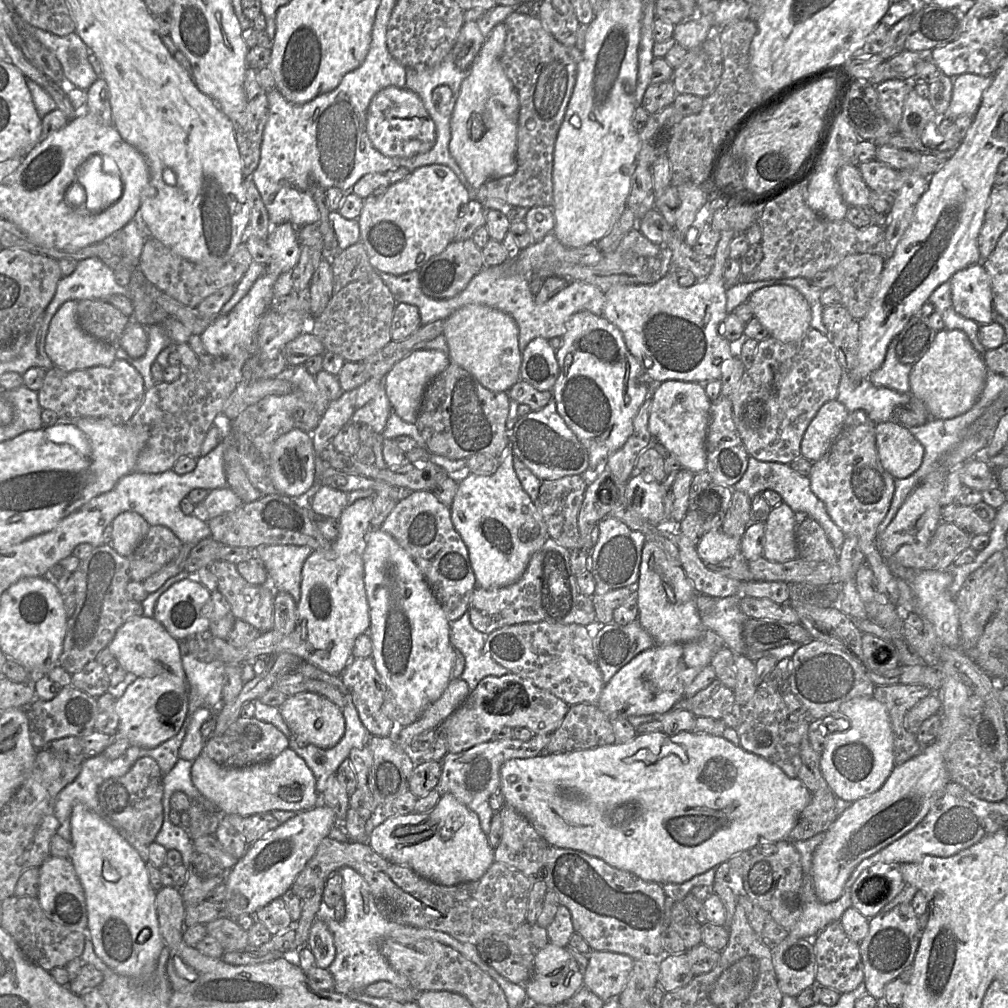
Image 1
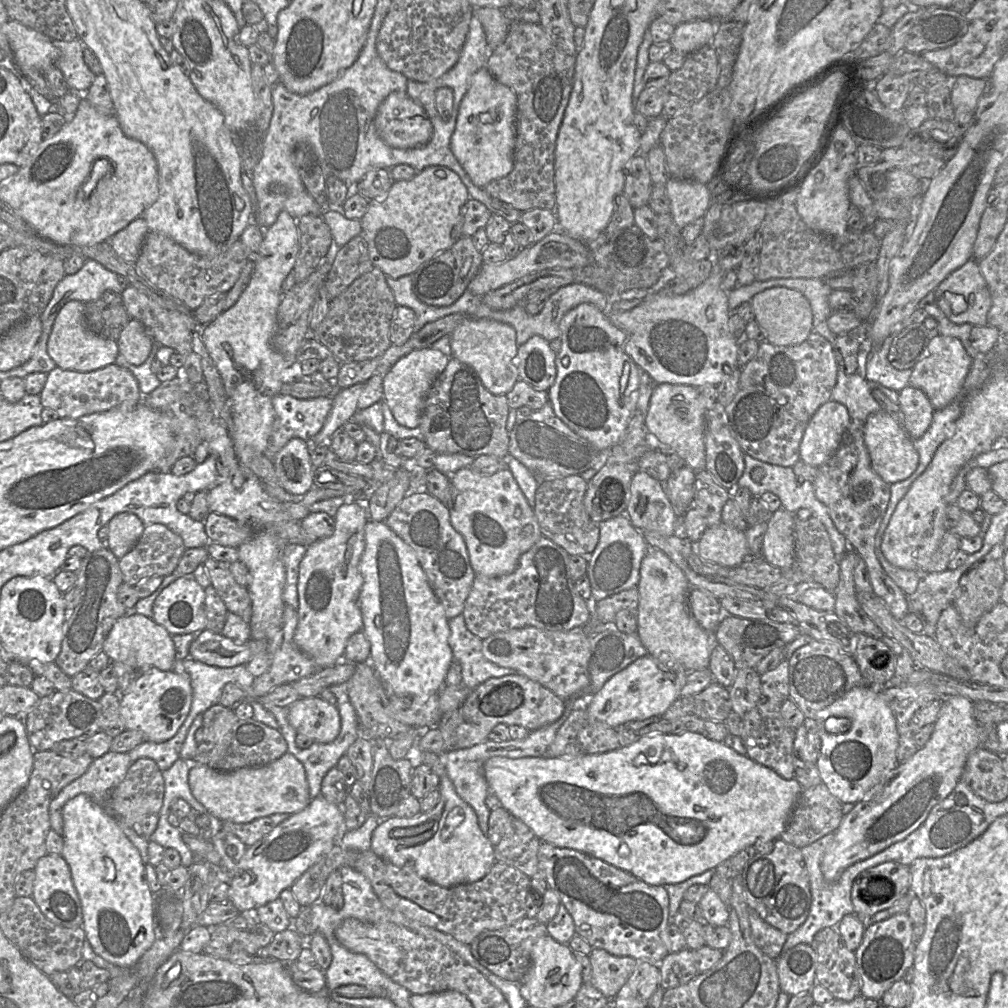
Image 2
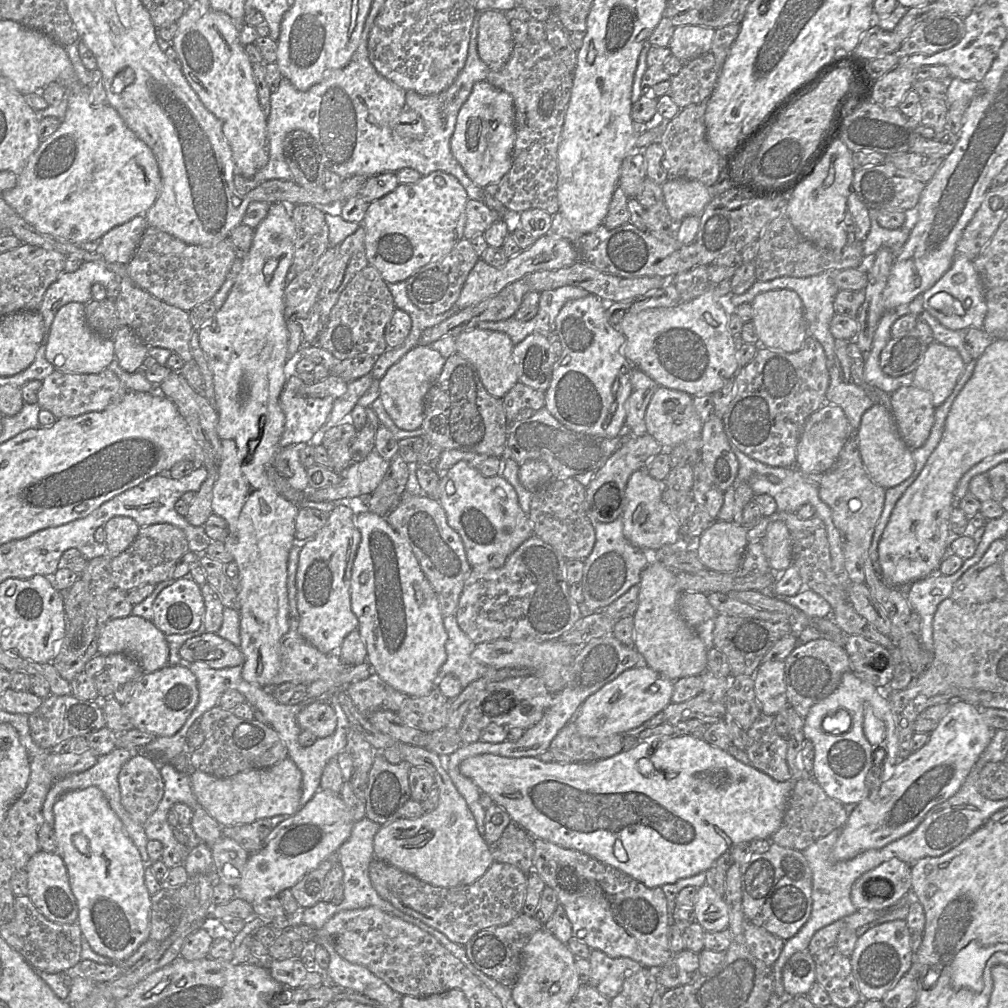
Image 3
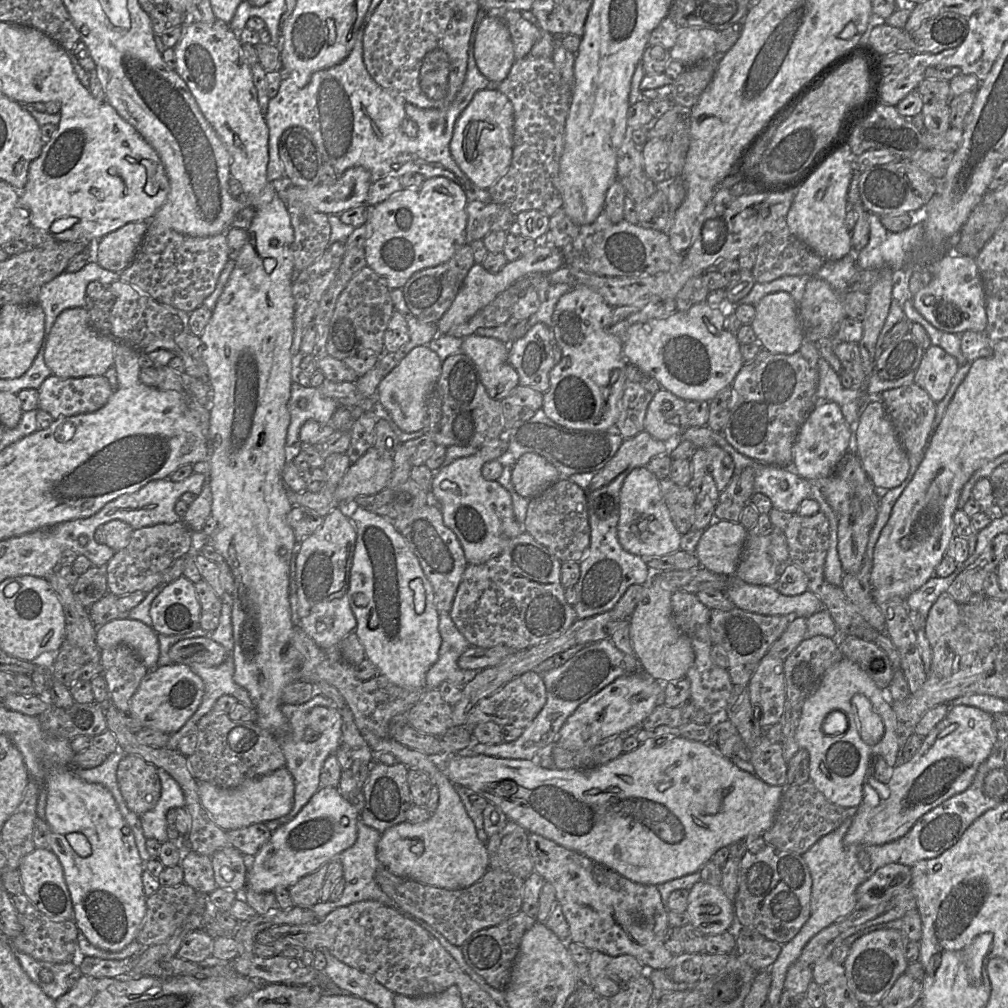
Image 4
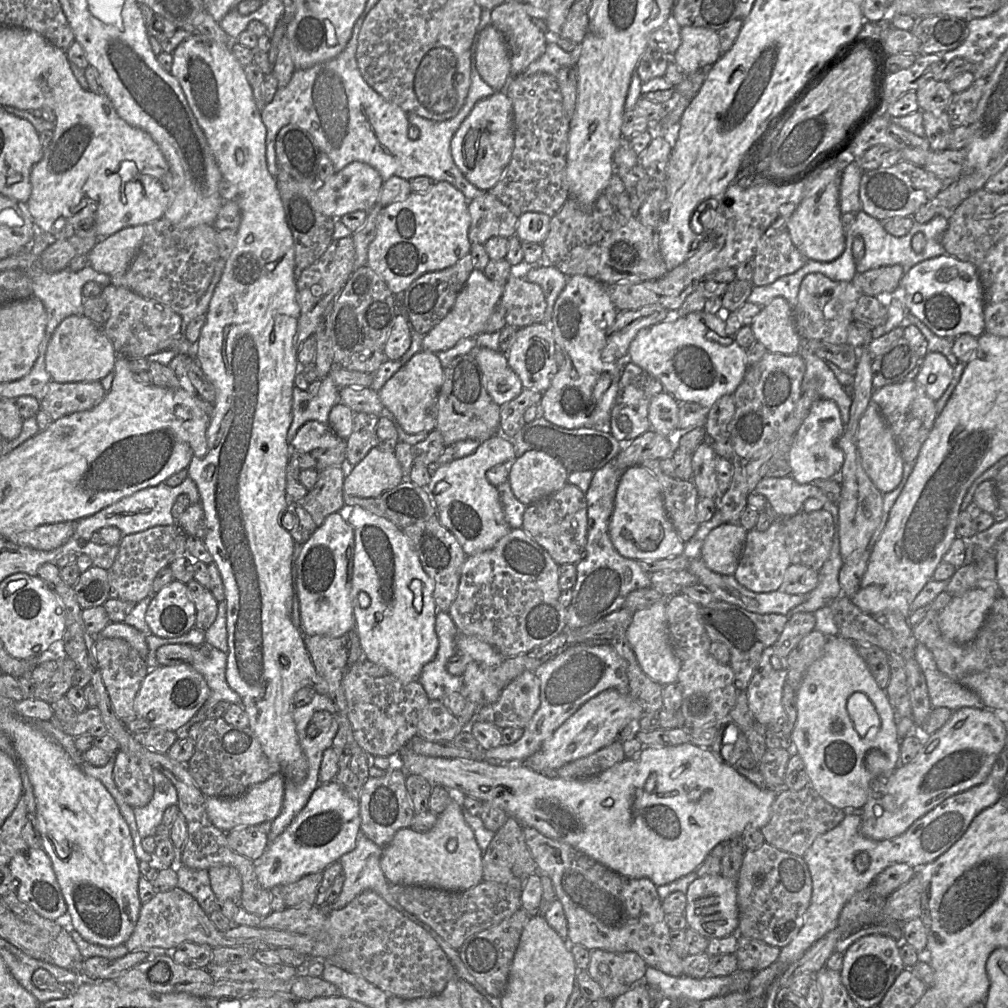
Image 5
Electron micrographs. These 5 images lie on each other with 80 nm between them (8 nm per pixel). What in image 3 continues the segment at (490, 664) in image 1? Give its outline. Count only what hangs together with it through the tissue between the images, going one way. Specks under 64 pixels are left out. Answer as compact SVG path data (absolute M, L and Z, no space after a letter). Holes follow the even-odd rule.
M445 616L443 624L448 635L445 645L447 659L440 669L439 678L453 674L458 678L462 688L465 688L480 678L501 681L507 678L534 675L535 672L530 668L495 669L480 663L471 657L476 644L459 627L456 617Z

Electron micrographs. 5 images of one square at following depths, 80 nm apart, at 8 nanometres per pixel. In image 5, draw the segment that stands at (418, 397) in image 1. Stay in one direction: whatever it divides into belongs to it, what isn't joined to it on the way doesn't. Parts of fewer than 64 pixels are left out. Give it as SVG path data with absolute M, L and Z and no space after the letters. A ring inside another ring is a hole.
M421 350L415 353L378 391L380 400L408 434L436 429L436 405L444 380L444 368L435 353Z

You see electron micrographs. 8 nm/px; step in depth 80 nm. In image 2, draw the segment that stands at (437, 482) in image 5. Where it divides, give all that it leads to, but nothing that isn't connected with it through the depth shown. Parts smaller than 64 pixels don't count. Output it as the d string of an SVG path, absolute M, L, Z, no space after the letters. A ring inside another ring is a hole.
M471 466L459 469L450 478L446 506L451 525L465 541L476 576L511 574L517 568L521 555L542 537L532 507L506 466L493 475L476 473Z

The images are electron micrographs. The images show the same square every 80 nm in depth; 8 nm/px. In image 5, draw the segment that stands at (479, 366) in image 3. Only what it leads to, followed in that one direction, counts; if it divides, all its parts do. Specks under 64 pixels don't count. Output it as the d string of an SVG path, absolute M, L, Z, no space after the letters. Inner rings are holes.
M477 346L470 353L476 358L486 381L486 390L496 404L501 406L522 392L522 382L509 366L506 354Z

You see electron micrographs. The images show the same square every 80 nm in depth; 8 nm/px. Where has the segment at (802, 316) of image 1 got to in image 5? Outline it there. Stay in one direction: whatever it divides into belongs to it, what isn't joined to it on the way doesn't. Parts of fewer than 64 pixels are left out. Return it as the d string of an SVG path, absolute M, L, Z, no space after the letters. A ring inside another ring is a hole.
M776 297L762 307L750 326L755 340L768 352L792 355L803 345L795 327L793 308L783 297Z

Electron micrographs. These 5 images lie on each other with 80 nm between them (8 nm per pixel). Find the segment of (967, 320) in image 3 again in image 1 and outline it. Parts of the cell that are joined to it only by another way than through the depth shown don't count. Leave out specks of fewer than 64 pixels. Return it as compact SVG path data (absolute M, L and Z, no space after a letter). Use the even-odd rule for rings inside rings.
M981 262L957 271L950 283L956 312L979 325L993 321L990 278Z

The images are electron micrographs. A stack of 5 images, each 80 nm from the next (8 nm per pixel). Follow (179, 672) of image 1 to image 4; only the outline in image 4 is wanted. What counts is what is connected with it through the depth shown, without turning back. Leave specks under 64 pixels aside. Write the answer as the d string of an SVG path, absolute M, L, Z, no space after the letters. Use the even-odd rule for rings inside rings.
M124 618L107 622L97 627L95 640L99 650L126 644L140 656L149 670L158 666L158 635L151 626L138 620Z

